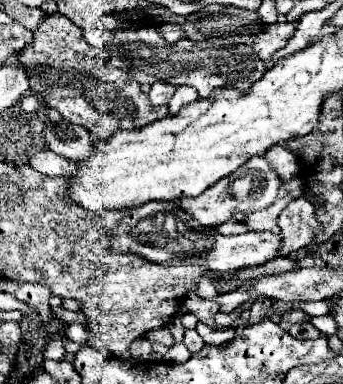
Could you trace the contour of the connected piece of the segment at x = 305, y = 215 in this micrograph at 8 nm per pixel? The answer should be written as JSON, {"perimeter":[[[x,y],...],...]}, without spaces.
{"perimeter":[[[295,198],[285,206],[285,210],[279,214],[279,236],[283,242],[279,256],[289,256],[313,240],[313,228],[309,228],[309,220],[313,220],[313,204],[307,198]]]}

